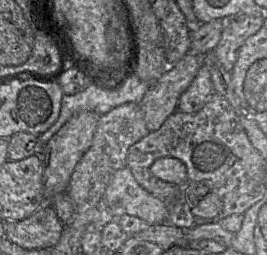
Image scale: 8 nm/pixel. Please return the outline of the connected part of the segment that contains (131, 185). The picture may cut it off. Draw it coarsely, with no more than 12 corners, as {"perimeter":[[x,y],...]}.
{"perimeter":[[126,166],[105,201],[114,220],[165,223],[168,205],[143,189]]}

